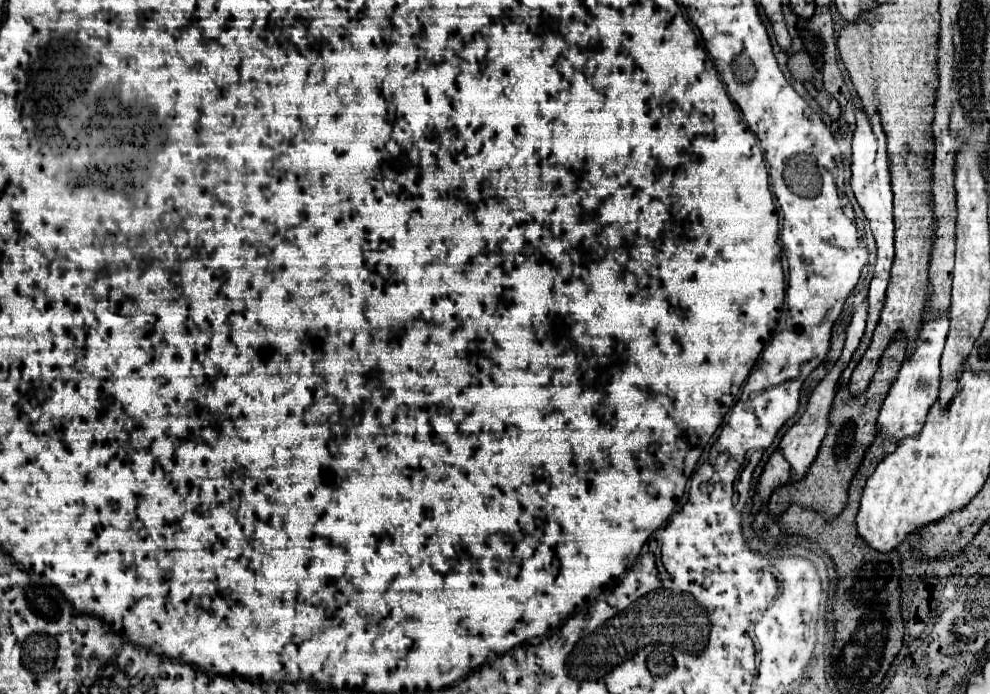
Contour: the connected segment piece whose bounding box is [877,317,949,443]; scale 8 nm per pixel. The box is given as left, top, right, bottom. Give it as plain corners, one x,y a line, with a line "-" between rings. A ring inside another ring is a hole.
935,317
933,321
923,321
921,333
917,337
917,347
913,355
909,355
903,361
899,377
893,383
881,407
881,415
877,419
877,427
885,437
901,443
907,437
917,437
921,433
925,417
939,397
939,359
947,339
947,331
949,331
949,317

